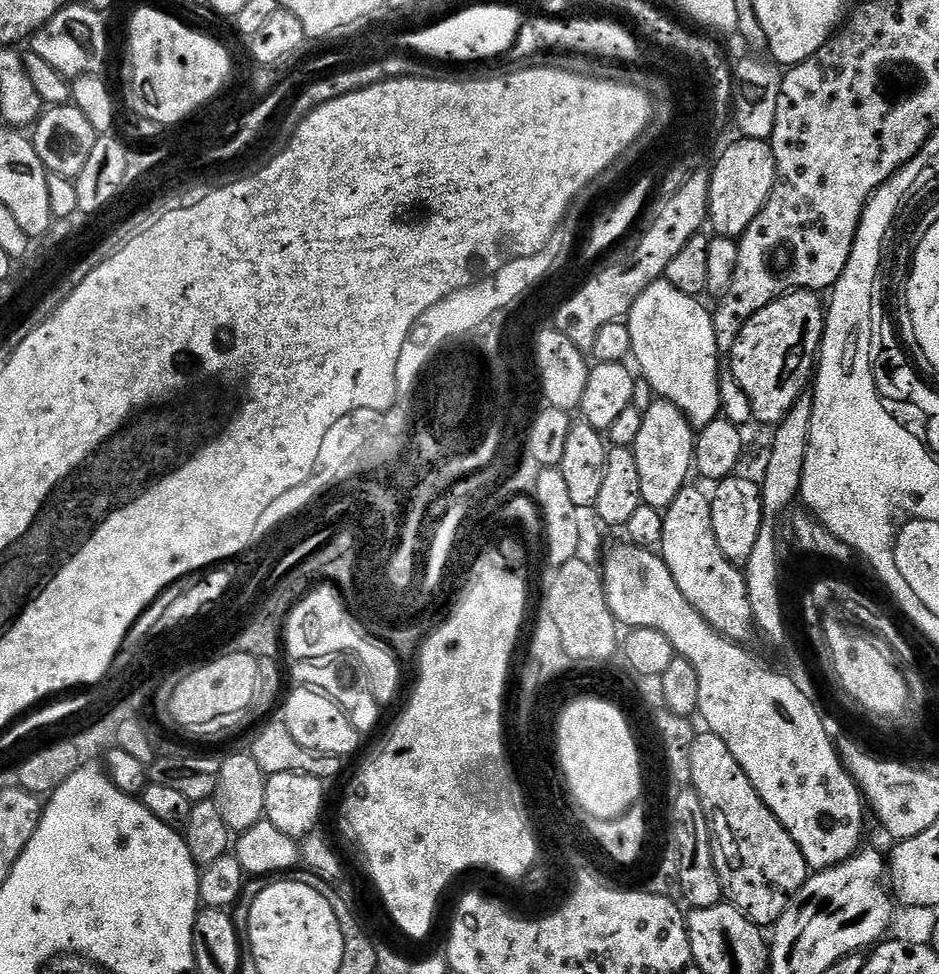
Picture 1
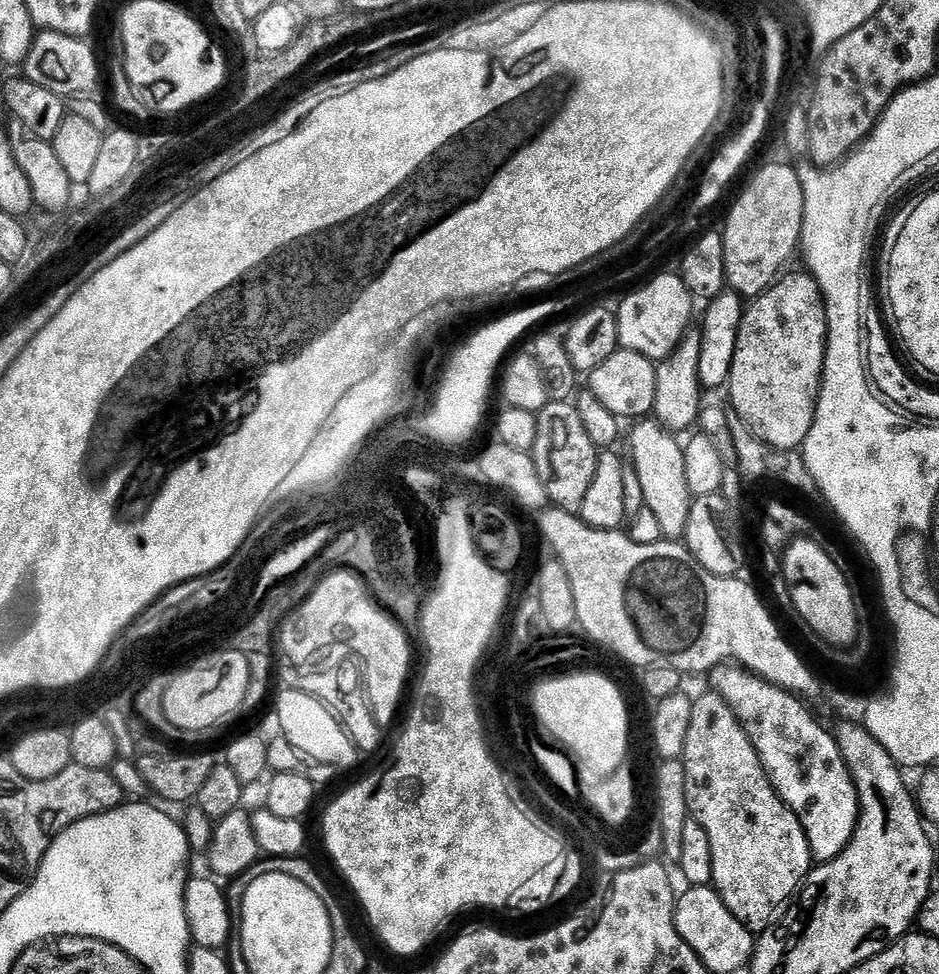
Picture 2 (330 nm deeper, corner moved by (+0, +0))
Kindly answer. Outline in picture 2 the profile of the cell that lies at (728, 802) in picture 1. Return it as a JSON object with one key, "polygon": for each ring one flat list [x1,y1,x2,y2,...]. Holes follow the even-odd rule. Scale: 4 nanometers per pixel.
{"polygon":[[708,690,705,696,696,696,692,701,692,713,690,714,690,730,686,735,685,750,683,754,683,762,686,770,686,798,688,799,688,811,691,819,697,820,706,830,706,834,710,838,710,850,712,851,712,884,717,892,720,893,722,902,730,910,730,914,734,914,734,918,738,918,738,922,742,922,752,931,753,934,765,932,766,929,773,927,777,923,776,920,784,912,784,907,792,900,792,895,801,891,802,885,807,881,809,872,814,867,814,857,812,847,808,841,808,835,804,833,804,826,800,821,799,815,789,808,779,793,776,792,775,786,772,784,772,778,768,775,764,763,760,761,760,755,756,752,755,745,748,735,747,729,740,719,737,718,736,712,731,708,727,701,723,700,716,691]]}

